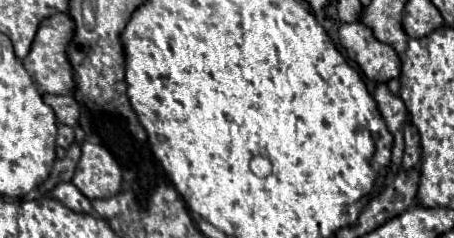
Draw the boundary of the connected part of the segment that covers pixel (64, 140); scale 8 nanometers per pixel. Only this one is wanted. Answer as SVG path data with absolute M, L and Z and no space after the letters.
M58 126L58 138L56 138L56 144L62 146L62 148L68 148L70 144L74 142L74 130L70 126Z

